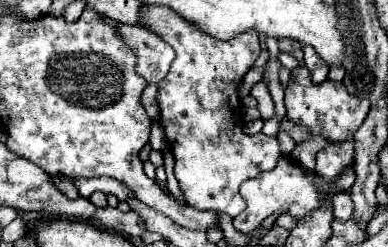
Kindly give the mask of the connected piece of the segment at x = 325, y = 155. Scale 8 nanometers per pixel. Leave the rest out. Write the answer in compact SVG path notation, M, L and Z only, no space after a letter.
M353 141L335 143L317 153L315 173L323 181L331 181L341 173L341 169L345 169L351 163L353 163Z

